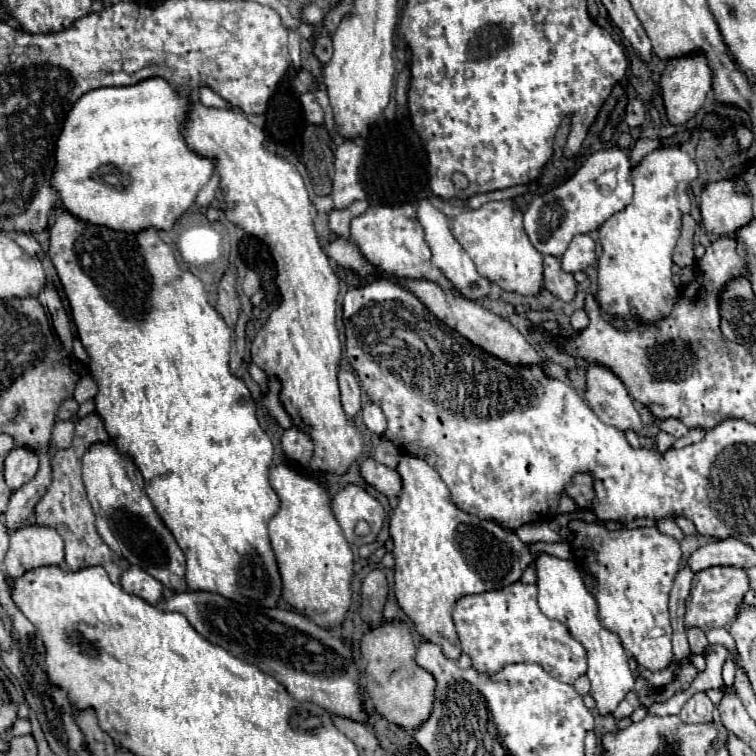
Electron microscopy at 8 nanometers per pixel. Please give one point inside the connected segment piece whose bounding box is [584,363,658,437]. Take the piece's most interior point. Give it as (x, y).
(606, 395)

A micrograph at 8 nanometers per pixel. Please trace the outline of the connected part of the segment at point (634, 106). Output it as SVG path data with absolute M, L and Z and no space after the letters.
M632 99L626 107L626 117L624 121L630 125L630 127L638 127L644 123L644 115L646 115L646 109L642 105L640 99Z

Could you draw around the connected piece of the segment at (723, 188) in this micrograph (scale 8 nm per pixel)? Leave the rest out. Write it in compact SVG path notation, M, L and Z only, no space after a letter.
M710 181L702 187L700 217L708 235L722 237L750 223L752 203L746 193L736 191L732 181Z

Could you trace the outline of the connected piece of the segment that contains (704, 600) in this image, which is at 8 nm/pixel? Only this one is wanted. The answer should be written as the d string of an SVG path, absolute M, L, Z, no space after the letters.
M710 567L704 571L698 571L692 581L692 593L686 599L686 617L684 627L698 627L704 633L714 627L724 627L734 621L736 609L748 591L748 575L744 569L736 567Z

